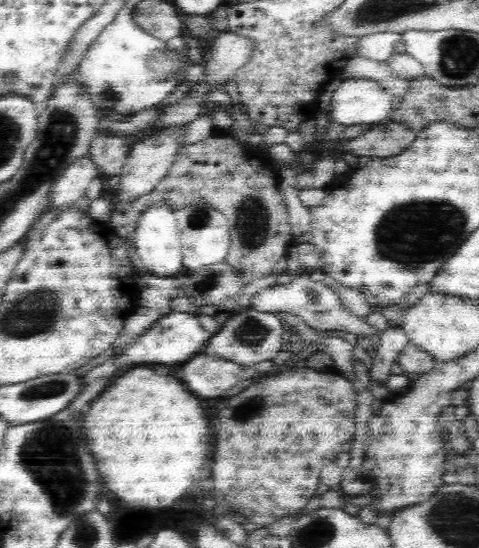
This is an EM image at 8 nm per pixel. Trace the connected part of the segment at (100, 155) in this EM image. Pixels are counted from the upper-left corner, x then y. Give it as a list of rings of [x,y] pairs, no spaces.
[[[98,133],[87,156],[103,172],[105,179],[120,174],[132,147],[128,136]]]

